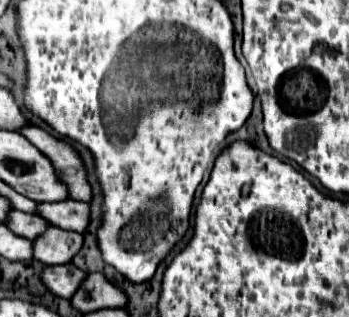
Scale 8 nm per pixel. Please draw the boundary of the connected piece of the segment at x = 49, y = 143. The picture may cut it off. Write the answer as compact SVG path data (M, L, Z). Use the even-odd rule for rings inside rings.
M26 125L18 129L18 133L22 133L34 147L38 147L40 153L50 159L58 179L66 185L68 199L90 201L90 185L86 181L86 171L82 167L80 157L68 143L54 139L44 129L34 125Z

